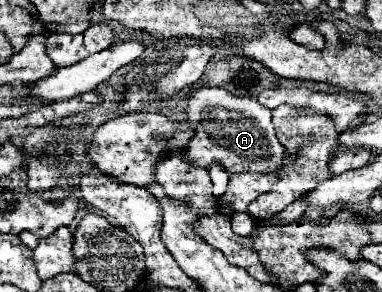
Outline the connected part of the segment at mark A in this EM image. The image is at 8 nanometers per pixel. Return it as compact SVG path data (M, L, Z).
M223 87L195 89L185 107L185 119L193 131L185 159L191 165L209 169L213 163L221 165L229 175L233 173L275 173L283 165L285 147L277 141L271 123L271 111L259 105L257 99L235 97Z

